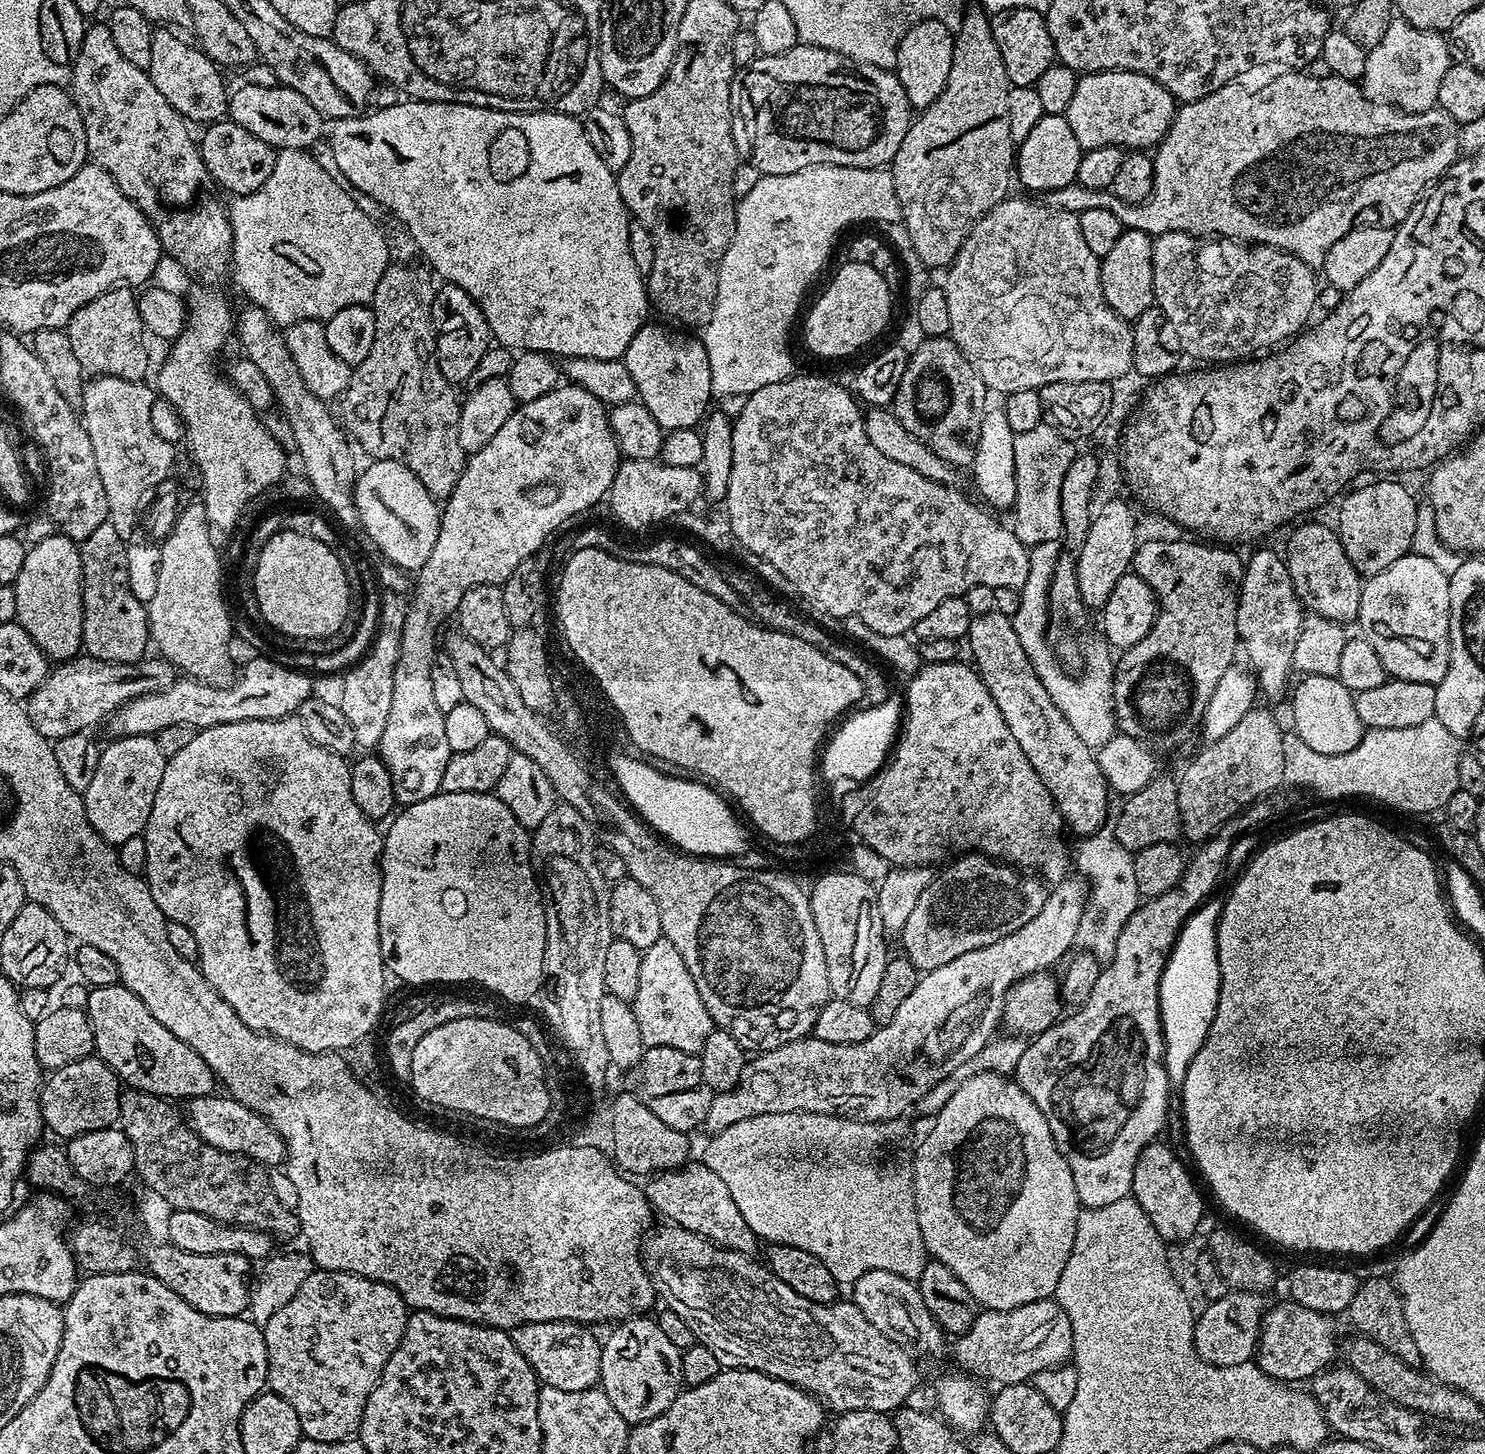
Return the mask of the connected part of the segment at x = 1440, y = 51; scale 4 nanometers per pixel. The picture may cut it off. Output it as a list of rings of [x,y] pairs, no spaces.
[[[1393,18],[1382,42],[1368,53],[1362,91],[1373,104],[1391,104],[1402,112],[1429,112],[1437,107],[1438,86],[1449,63],[1450,44],[1441,33],[1427,32],[1402,18]]]

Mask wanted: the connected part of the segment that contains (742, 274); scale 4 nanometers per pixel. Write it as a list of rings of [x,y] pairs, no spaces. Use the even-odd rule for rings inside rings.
[[[823,164],[817,168],[807,168],[798,174],[786,174],[785,176],[761,176],[758,186],[750,190],[750,194],[739,197],[736,205],[736,229],[734,238],[722,254],[722,266],[718,270],[718,298],[714,306],[714,314],[710,318],[708,325],[702,329],[702,339],[706,358],[710,362],[710,378],[712,379],[713,397],[721,398],[726,395],[742,394],[749,396],[754,390],[762,390],[762,386],[770,386],[774,382],[782,382],[793,375],[792,356],[788,353],[788,331],[792,328],[792,323],[796,320],[796,315],[800,312],[800,299],[804,296],[804,291],[812,284],[812,279],[824,268],[824,263],[828,260],[828,255],[832,252],[832,243],[836,240],[836,235],[843,230],[847,224],[856,224],[859,220],[899,221],[901,219],[900,203],[894,190],[891,171],[882,168],[839,168]]]

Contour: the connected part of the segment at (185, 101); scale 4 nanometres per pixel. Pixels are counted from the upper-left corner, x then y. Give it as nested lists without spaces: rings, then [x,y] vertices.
[[[160,26],[152,33],[150,66],[146,70],[149,78],[162,98],[166,98],[185,120],[201,120],[201,125],[207,126],[225,119],[230,92],[224,89],[221,69],[195,43],[179,40],[171,30],[171,27]]]

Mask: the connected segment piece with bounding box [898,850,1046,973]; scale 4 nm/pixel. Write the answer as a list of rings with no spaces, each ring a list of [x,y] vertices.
[[[976,850],[957,856],[960,857],[949,868],[942,869],[936,877],[933,875],[929,879],[922,890],[922,898],[918,898],[914,910],[910,910],[910,918],[906,918],[906,926],[898,937],[898,943],[904,947],[901,948],[903,955],[914,962],[921,973],[932,972],[938,966],[946,966],[946,962],[954,962],[958,954],[990,946],[990,942],[998,942],[998,938],[1014,934],[1014,930],[1026,926],[1026,922],[1030,922],[1030,918],[1034,918],[1044,905],[1046,888],[1039,879],[1028,881],[1020,876],[1003,876],[1000,872],[992,876],[993,861]]]

